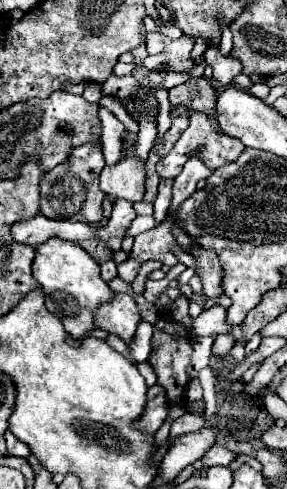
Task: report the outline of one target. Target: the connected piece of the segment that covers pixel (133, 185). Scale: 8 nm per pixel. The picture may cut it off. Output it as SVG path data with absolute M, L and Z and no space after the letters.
M126 130L122 138L122 158L106 166L100 174L100 188L112 198L124 198L128 202L138 202L144 196L146 182L146 160L136 156L138 134Z

